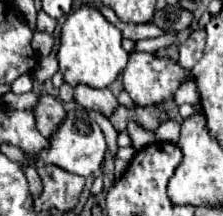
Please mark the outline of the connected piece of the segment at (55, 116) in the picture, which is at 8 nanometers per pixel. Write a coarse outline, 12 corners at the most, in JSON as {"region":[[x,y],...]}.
{"region":[[39,94],[31,108],[37,130],[49,136],[65,118],[63,104]]}

